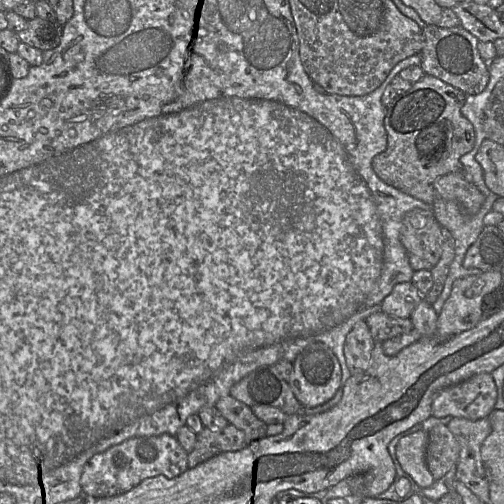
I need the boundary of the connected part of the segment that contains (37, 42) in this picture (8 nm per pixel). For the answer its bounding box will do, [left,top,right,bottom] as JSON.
[17,17,64,51]

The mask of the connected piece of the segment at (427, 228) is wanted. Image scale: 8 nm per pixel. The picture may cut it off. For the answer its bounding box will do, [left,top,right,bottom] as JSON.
[400,209,441,271]

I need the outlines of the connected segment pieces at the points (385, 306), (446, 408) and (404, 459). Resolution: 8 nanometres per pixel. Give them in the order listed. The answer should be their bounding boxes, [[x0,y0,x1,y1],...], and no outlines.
[[381,282,423,318],[432,373,497,420],[396,431,435,489]]

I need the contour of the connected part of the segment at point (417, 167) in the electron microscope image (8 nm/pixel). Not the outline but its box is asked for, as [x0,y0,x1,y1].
[372,74,475,206]

